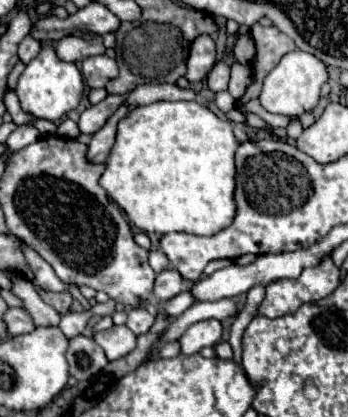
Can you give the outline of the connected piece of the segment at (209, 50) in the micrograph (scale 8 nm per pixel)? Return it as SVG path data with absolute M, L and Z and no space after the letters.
M198 36L190 44L188 60L186 60L186 78L190 82L198 82L206 78L216 62L216 46L210 36Z

